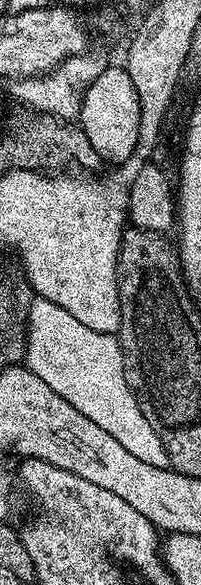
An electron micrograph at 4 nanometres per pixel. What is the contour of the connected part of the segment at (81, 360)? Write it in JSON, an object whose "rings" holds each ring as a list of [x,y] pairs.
{"rings":[[[35,296],[30,302],[30,324],[24,340],[25,364],[33,373],[40,375],[56,395],[68,399],[80,415],[88,415],[96,427],[108,431],[108,435],[112,435],[112,439],[116,439],[130,454],[136,455],[136,459],[152,463],[152,467],[171,468],[170,456],[160,435],[152,423],[144,419],[144,411],[140,411],[140,403],[128,387],[122,345],[115,334],[92,331],[92,327],[84,327],[76,315],[68,315],[64,307]]]}

